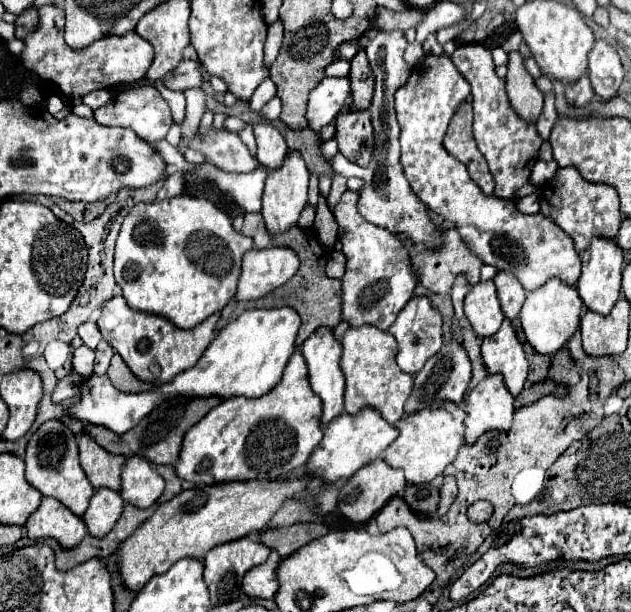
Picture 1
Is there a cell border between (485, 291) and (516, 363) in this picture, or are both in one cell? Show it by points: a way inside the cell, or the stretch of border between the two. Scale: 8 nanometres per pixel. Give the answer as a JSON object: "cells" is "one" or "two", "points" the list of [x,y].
{"cells":"two","points":[[483,338],[489,337],[490,335],[497,333],[500,330],[500,327],[502,326],[502,323],[504,322],[505,318]]}

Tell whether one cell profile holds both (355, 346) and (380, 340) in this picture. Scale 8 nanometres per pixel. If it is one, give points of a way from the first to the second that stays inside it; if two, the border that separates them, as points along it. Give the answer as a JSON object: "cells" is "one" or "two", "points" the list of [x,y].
{"cells":"one","points":[[366,349]]}

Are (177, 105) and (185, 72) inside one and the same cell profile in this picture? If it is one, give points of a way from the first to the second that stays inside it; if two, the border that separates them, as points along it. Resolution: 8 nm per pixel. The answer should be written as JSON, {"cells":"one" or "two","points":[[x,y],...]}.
{"cells":"two","points":[[162,79],[164,87],[167,87],[168,89],[174,91],[184,91]]}

